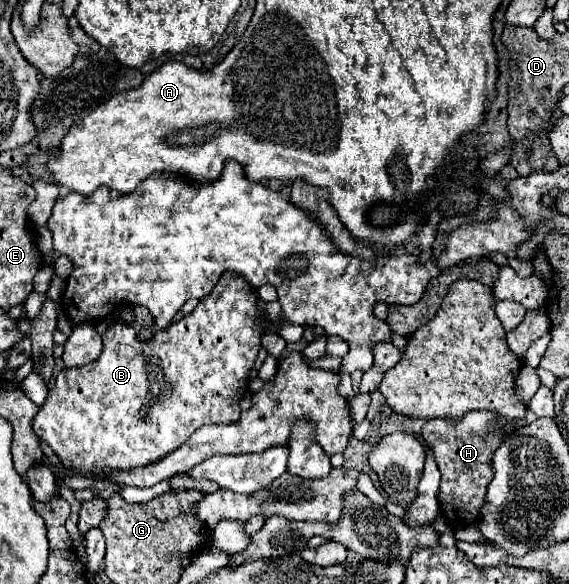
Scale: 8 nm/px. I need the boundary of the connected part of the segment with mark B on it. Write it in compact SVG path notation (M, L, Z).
M225 270L217 282L217 286L199 300L197 308L183 316L179 322L173 322L169 328L165 330L157 330L149 340L139 340L139 332L143 328L149 328L153 324L151 314L143 308L143 306L135 306L135 322L133 324L123 324L123 322L115 322L103 336L103 352L99 356L97 362L89 364L89 366L81 366L81 368L65 368L57 374L55 378L55 386L49 390L45 404L39 408L37 416L33 418L33 432L47 442L53 452L59 456L59 460L65 464L65 468L83 468L83 470L127 470L133 466L147 466L149 462L157 462L161 460L165 454L177 450L197 428L205 426L205 424L233 424L237 422L241 408L239 408L239 400L241 396L247 392L249 388L249 372L255 366L257 360L257 352L261 348L261 336L265 332L265 324L267 324L267 314L257 306L257 292L255 288L237 272L233 270Z

